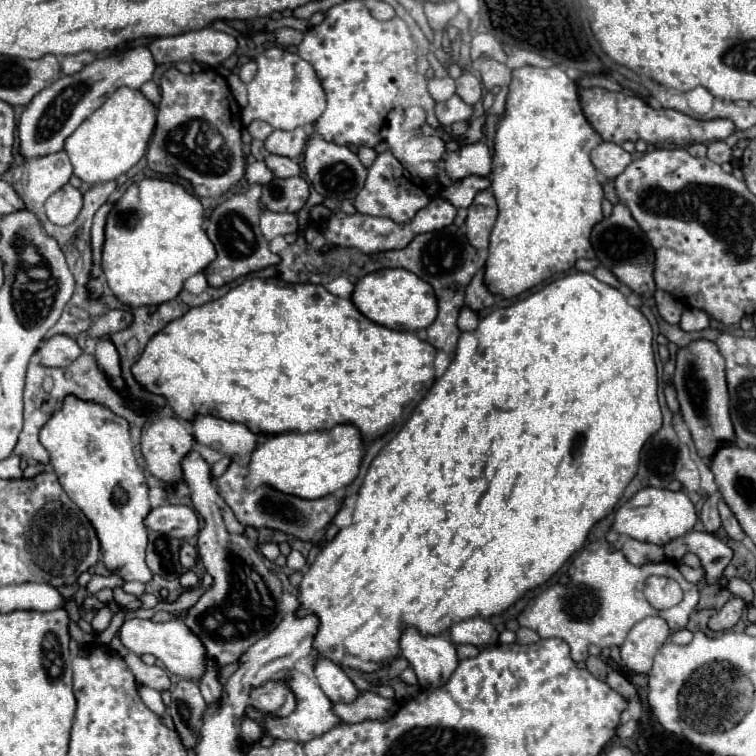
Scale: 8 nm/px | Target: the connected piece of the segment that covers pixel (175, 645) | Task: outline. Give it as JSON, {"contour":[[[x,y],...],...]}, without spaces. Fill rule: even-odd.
{"contour":[[[126,619],[118,631],[118,639],[136,655],[144,655],[144,653],[152,653],[156,659],[160,659],[164,663],[164,667],[174,673],[180,675],[182,679],[200,679],[210,667],[212,663],[206,659],[206,649],[200,643],[200,639],[184,625],[182,619],[172,619],[166,623],[156,623],[152,619]]]}

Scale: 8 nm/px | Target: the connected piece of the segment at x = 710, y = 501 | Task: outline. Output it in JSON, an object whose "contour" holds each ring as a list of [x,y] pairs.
{"contour":[[[714,493],[706,499],[702,511],[700,511],[700,521],[704,523],[704,529],[708,533],[716,533],[720,529],[720,515],[718,515],[718,499],[720,499],[720,493]]]}

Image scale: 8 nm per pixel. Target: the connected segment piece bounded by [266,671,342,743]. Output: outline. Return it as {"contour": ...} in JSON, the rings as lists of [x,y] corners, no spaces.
{"contour":[[[290,671],[288,673],[288,687],[296,693],[298,697],[298,707],[292,715],[284,717],[284,719],[270,719],[266,729],[272,737],[276,739],[284,739],[284,741],[298,741],[298,743],[304,743],[304,741],[310,741],[318,735],[324,735],[326,731],[334,729],[336,725],[340,725],[342,721],[338,719],[338,715],[334,715],[332,711],[332,701],[322,693],[322,689],[318,687],[318,683],[314,679],[310,679],[308,675],[304,673],[298,673],[298,671]]]}

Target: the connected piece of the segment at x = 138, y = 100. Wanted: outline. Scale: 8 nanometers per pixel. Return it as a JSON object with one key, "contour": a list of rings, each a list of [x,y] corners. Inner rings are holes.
{"contour":[[[120,87],[66,139],[64,151],[74,165],[74,175],[90,185],[118,179],[144,157],[154,125],[156,107],[140,91]]]}

